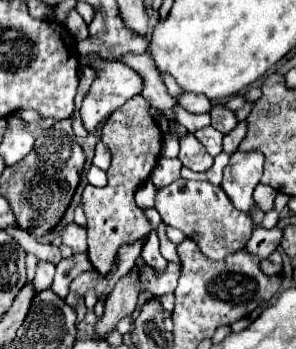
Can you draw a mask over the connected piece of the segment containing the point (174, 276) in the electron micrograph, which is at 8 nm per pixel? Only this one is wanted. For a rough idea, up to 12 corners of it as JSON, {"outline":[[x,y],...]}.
{"outline":[[169,263],[163,275],[141,265],[141,289],[153,295],[173,293],[179,265]]}

